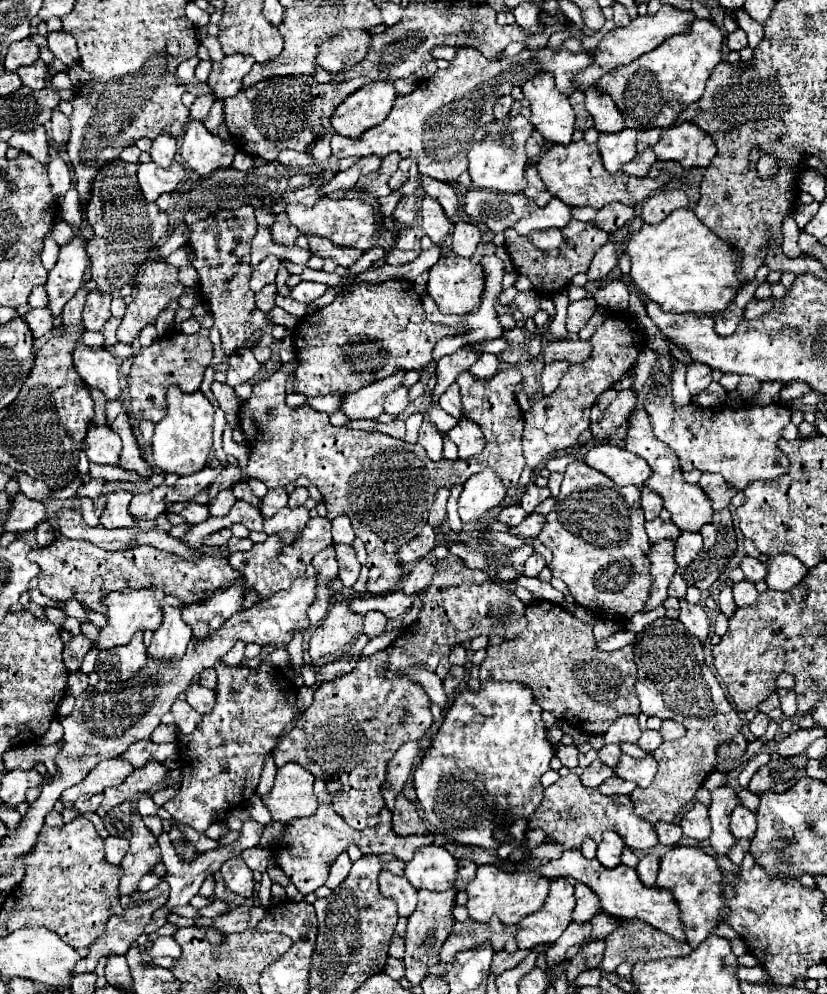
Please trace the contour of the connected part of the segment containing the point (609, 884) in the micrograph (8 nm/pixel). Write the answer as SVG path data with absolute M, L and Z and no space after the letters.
M566 850L562 854L560 860L552 860L548 866L542 866L540 868L540 874L544 874L546 878L574 878L582 884L586 884L588 888L592 888L596 892L596 896L600 898L600 904L602 904L602 910L614 918L622 918L622 920L632 920L632 918L638 918L638 920L644 920L648 924L652 924L654 928L670 934L672 938L680 940L680 942L686 942L686 930L684 930L684 924L680 920L680 906L678 902L674 900L672 892L668 888L658 888L658 886L646 886L636 870L620 864L612 870L604 868L598 860L586 860L582 856L582 852L572 852L572 850Z

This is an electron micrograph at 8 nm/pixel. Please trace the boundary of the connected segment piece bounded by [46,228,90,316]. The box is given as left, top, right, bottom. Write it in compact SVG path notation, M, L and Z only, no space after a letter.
M76 228L72 240L60 246L60 258L56 266L48 272L48 282L46 282L48 308L52 310L54 316L62 312L64 304L84 284L84 272L90 262L86 244L88 240L82 236L82 228Z

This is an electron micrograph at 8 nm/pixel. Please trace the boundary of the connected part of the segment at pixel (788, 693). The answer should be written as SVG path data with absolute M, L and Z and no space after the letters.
M776 690L780 696L780 704L782 704L782 712L784 716L794 716L796 714L796 694L794 690Z

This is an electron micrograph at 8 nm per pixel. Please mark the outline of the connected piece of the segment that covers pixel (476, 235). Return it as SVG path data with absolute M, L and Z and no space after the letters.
M458 222L454 224L454 230L452 230L452 250L464 258L472 258L480 238L482 238L482 232L478 224Z

